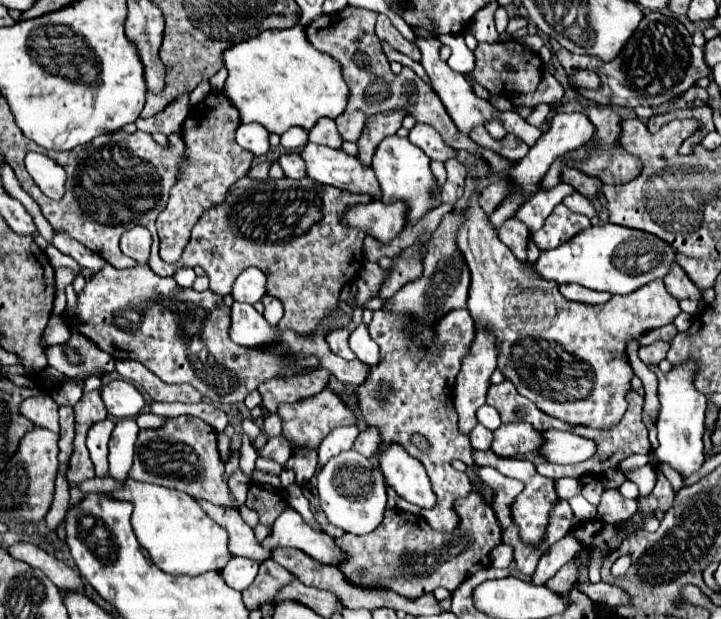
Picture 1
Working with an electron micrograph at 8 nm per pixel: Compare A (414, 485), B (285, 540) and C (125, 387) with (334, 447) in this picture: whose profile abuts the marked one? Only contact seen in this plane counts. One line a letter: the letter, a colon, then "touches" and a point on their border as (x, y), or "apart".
A: apart
B: apart
C: apart

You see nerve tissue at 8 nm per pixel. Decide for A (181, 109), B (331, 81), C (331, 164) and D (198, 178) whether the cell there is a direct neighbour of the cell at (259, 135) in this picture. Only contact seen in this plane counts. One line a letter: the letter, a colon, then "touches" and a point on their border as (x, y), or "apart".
A: apart
B: touches (257, 123)
C: apart
D: touches (239, 144)

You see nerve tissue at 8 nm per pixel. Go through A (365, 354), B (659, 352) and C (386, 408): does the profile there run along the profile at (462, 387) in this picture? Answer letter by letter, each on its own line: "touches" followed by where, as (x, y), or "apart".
A: apart
B: apart
C: touches (454, 385)

